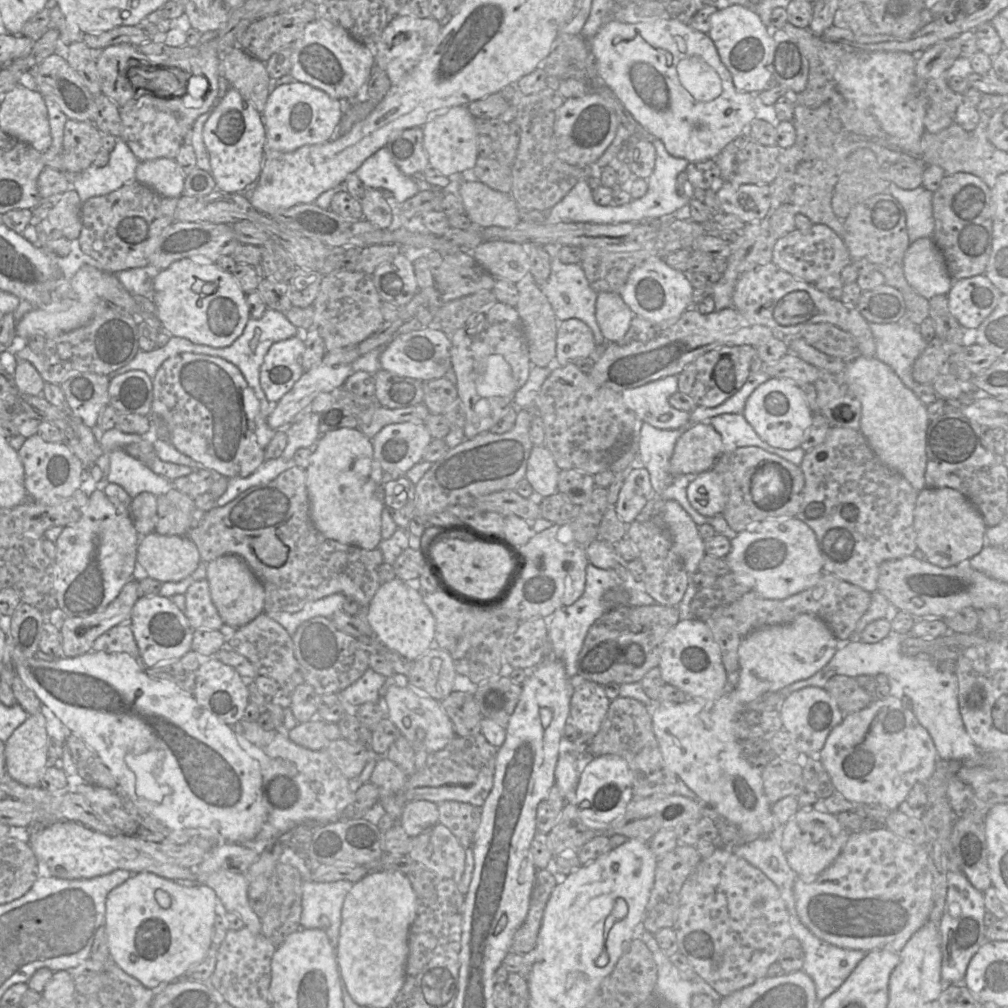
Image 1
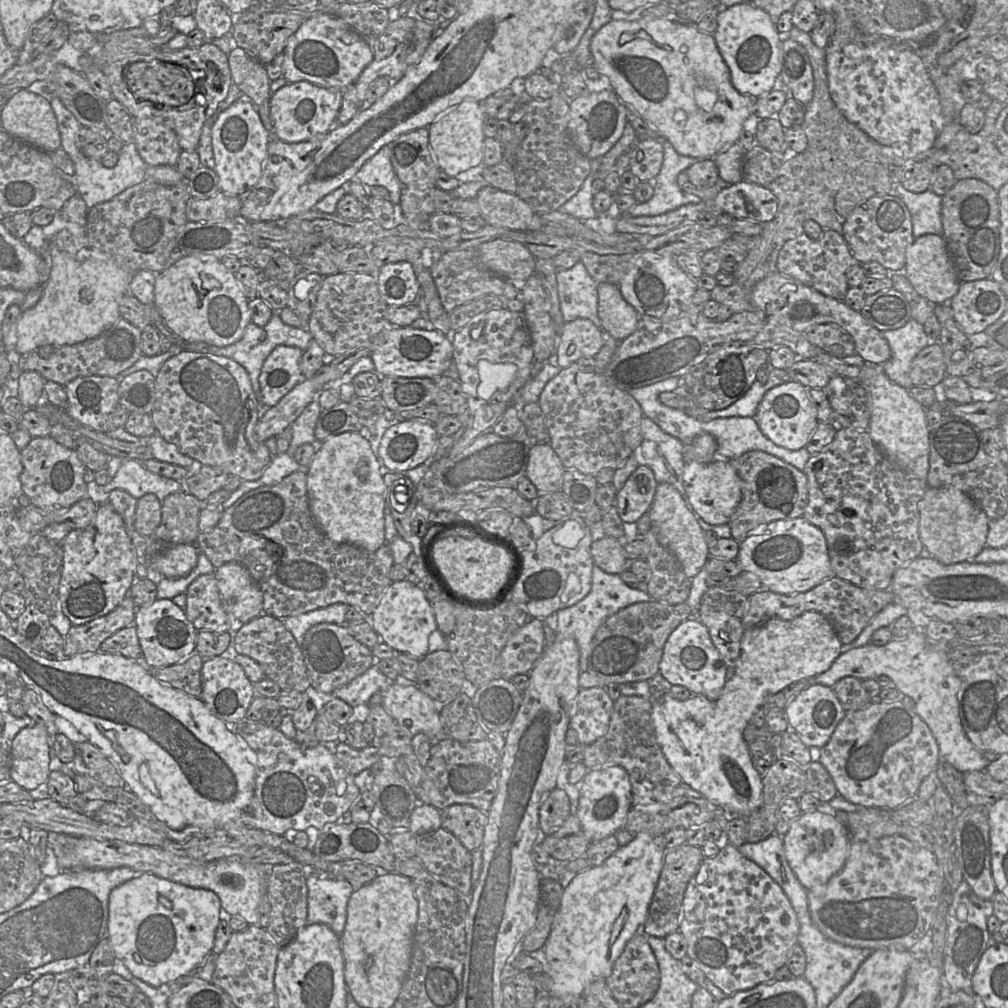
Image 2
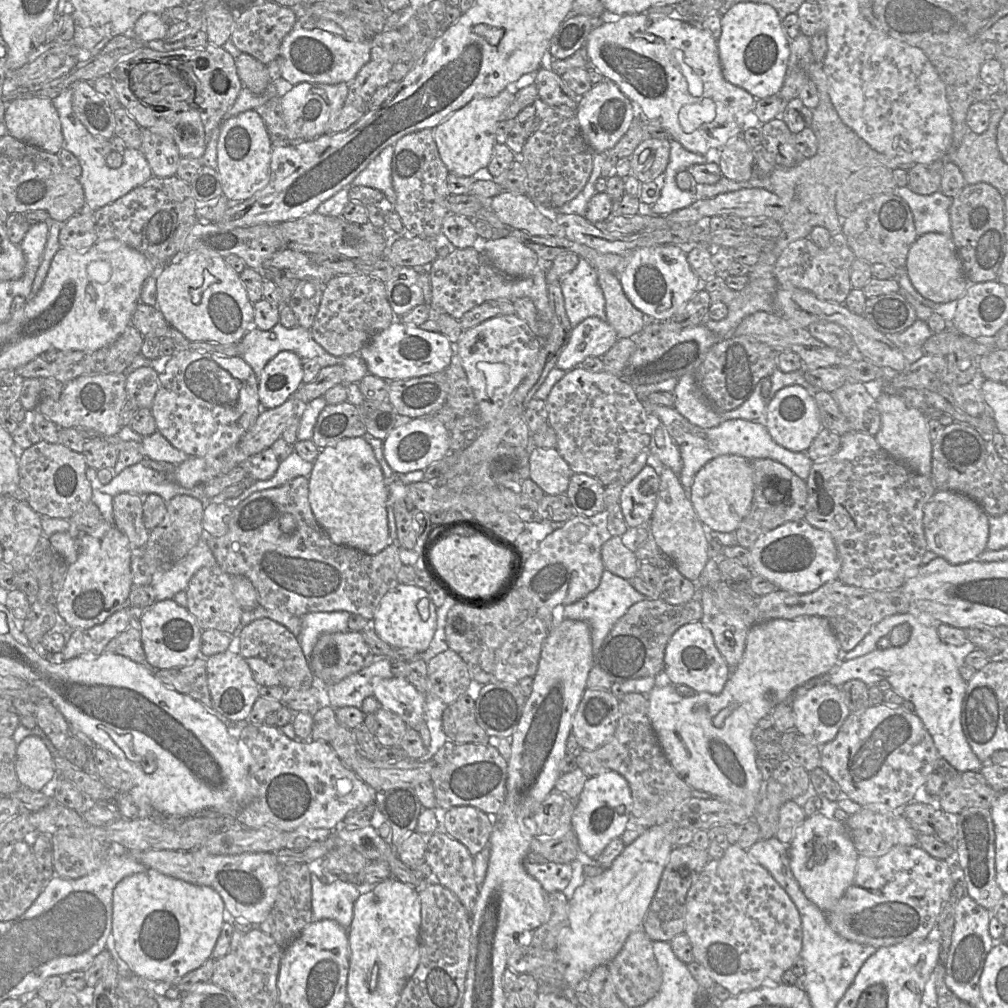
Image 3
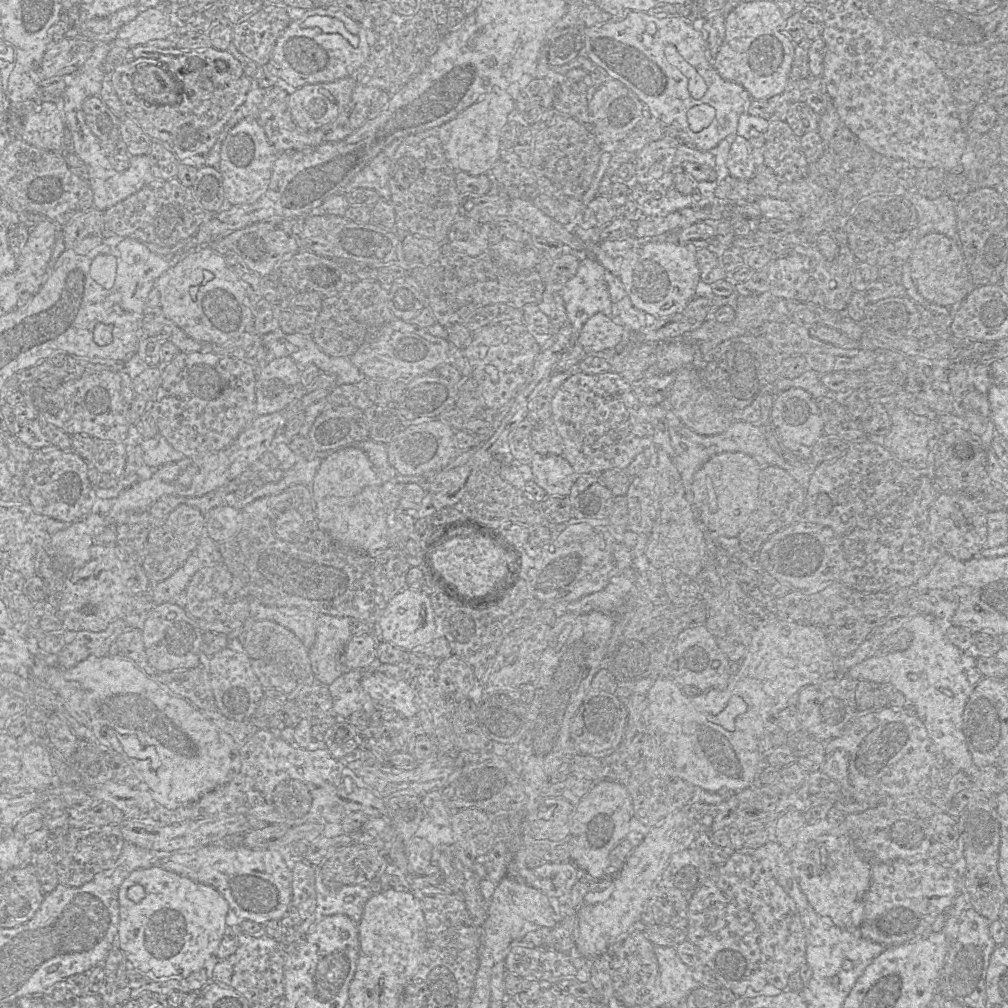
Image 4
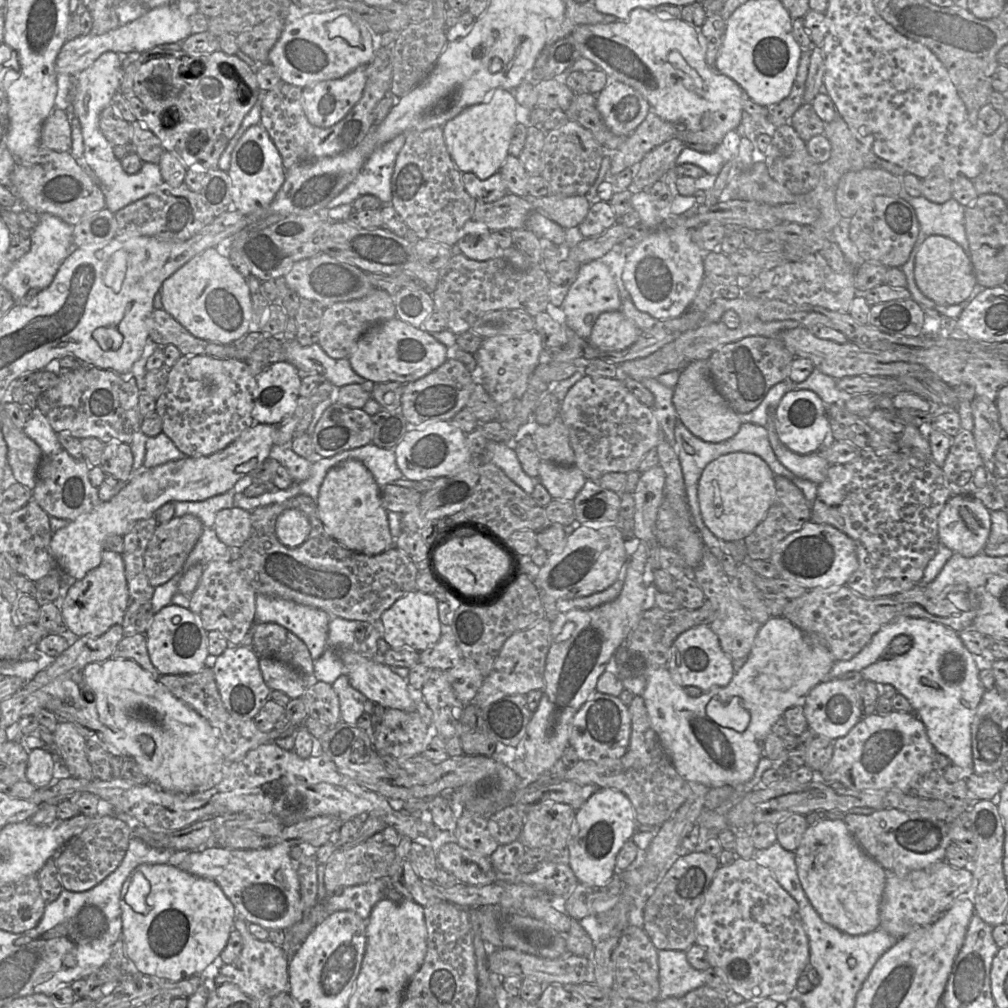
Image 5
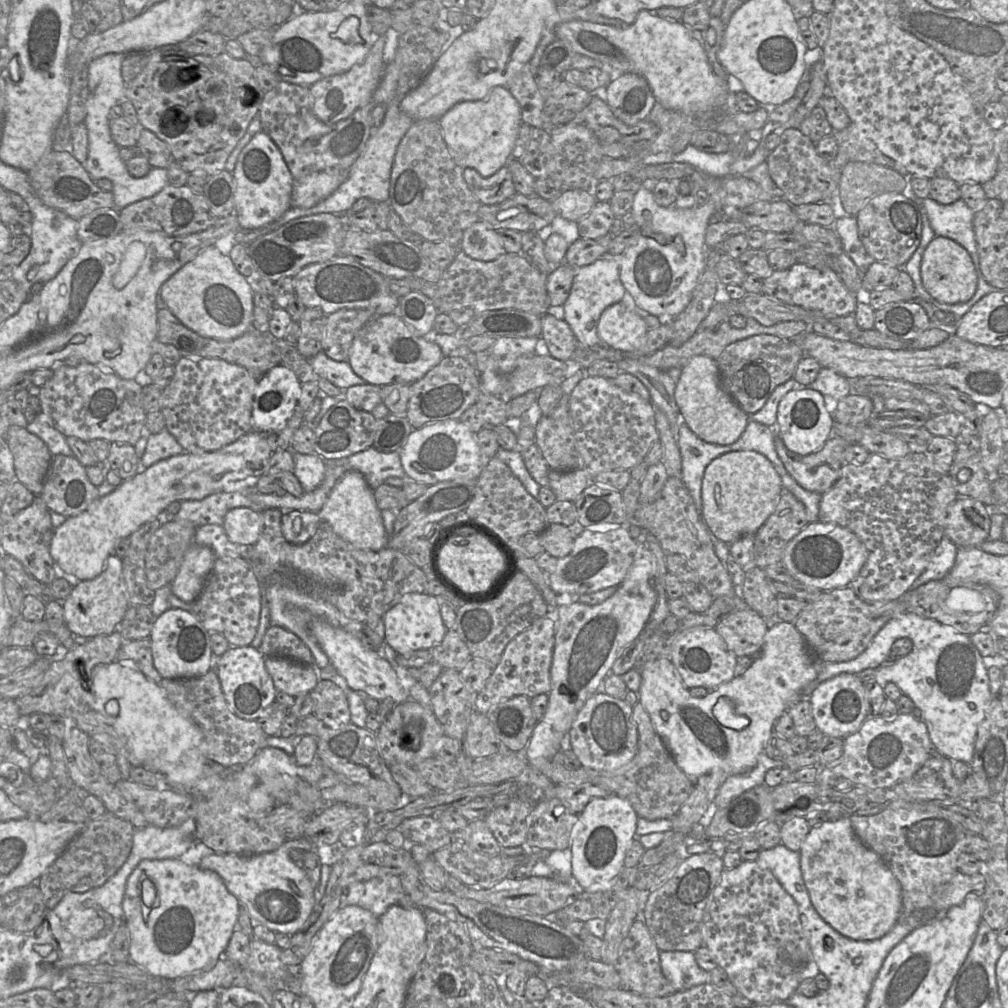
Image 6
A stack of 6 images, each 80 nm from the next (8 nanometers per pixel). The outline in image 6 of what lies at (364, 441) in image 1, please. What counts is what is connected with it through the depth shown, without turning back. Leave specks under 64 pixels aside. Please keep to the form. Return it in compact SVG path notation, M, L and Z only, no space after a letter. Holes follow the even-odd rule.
M357 471L346 472L337 481L317 514L337 535L358 549L378 551L389 546L390 536L386 533L373 490Z

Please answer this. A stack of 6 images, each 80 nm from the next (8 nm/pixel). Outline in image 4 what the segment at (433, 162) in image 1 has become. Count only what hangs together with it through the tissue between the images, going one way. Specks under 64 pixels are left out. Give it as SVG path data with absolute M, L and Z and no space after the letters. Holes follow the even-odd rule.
M494 89L438 127L444 154L456 172L471 176L486 174L499 158L501 131L515 111L514 97L503 89Z

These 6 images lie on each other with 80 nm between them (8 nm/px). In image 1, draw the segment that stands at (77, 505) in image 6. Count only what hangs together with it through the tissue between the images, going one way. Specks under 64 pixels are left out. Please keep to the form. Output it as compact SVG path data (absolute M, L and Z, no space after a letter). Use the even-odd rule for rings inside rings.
M35 434L25 439L18 455L25 471L25 489L37 503L58 505L80 489L84 466L66 443L48 442Z

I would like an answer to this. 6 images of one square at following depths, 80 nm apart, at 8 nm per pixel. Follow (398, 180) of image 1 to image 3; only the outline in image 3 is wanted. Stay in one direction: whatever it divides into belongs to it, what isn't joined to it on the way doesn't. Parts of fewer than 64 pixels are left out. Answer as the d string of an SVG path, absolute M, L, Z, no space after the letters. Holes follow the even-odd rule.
M388 146L384 148L380 154L374 158L368 166L360 172L356 178L352 181L351 186L365 186L377 189L384 194L384 197L392 204L392 209L394 210L394 205L396 201L396 194L392 185L392 176L391 176L391 163L394 153L394 146Z

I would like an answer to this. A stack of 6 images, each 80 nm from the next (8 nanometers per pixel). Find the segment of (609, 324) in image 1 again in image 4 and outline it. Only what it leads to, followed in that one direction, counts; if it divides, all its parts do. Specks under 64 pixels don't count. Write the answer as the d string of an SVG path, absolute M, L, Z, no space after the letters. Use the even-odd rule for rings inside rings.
M605 269L604 278L612 302L614 321L618 321L629 331L639 331L657 320L652 315L634 307L619 276Z

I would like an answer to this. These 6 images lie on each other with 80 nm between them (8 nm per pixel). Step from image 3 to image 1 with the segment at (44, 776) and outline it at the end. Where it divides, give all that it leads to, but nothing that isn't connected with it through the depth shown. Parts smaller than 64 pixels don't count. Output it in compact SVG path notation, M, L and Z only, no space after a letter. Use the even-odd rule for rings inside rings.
M41 711L17 727L5 742L6 772L18 783L35 787L48 759L46 718Z

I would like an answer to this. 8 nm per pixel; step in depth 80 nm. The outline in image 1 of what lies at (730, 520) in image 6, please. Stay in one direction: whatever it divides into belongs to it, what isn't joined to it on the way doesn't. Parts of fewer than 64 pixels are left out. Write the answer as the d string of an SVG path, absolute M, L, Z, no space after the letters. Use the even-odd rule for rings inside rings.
M713 470L702 472L687 487L687 498L701 515L722 514L726 505L726 489L720 476Z

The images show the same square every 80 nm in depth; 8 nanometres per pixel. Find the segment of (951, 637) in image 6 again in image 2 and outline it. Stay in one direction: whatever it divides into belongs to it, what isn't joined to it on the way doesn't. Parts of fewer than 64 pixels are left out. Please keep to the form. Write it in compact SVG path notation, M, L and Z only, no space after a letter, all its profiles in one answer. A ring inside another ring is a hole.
M890 603L881 609L862 630L857 638L850 644L842 644L841 653L833 662L831 667L810 680L810 685L820 684L831 687L844 677L855 677L860 680L876 679L879 676L890 678L896 689L903 695L910 697L914 701L914 710L926 723L934 736L940 754L940 760L947 761L960 772L985 770L990 764L987 754L979 751L967 737L959 713L959 691L961 679L951 666L951 661L947 657L947 641L930 640L925 634L925 627L914 628L904 639L891 639L882 646L871 644L872 634L881 627L889 627L900 616L907 615L908 610L897 603Z

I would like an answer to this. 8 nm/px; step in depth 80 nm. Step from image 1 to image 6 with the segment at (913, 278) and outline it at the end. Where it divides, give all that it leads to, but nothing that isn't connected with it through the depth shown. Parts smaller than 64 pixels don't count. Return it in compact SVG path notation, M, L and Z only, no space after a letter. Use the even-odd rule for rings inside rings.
M936 236L926 247L920 266L923 287L937 301L957 304L970 300L977 285L977 275L969 253L956 241Z

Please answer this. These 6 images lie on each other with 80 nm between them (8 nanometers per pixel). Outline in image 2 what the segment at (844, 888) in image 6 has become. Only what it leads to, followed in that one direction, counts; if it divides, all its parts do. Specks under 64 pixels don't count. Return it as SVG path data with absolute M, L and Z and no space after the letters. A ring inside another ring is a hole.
M818 811L802 813L781 838L788 864L806 890L825 885L843 868L851 844L846 826L834 816Z

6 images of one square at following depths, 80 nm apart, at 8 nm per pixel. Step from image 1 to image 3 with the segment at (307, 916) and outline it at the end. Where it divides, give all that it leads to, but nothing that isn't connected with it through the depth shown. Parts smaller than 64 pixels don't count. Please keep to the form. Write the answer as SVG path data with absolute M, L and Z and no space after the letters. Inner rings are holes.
M322 860L307 864L311 871L312 920L334 920L348 929L353 918L354 903L360 896L357 885L341 880L331 884L322 882Z

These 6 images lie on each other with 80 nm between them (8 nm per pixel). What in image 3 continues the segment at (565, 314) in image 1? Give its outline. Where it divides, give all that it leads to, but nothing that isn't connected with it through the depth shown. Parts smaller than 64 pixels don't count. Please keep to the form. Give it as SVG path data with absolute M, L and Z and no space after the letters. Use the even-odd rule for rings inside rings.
M584 259L559 280L565 310L572 327L588 317L606 321L605 298L598 284L598 272Z

